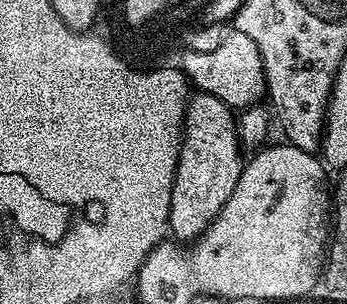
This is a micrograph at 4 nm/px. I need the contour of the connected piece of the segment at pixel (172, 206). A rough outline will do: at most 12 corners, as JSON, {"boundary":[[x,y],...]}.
{"boundary":[[189,96],[168,231],[197,239],[244,166],[238,119]]}

